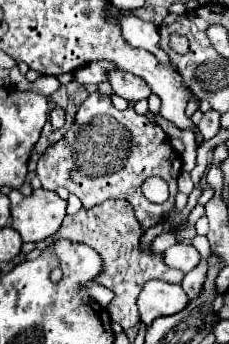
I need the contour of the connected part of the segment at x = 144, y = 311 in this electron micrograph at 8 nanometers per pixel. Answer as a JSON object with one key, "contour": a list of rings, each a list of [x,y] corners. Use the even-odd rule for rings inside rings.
{"contour":[[[148,281],[138,295],[140,319],[150,325],[156,317],[174,315],[188,305],[188,295],[180,285],[164,281]]]}

